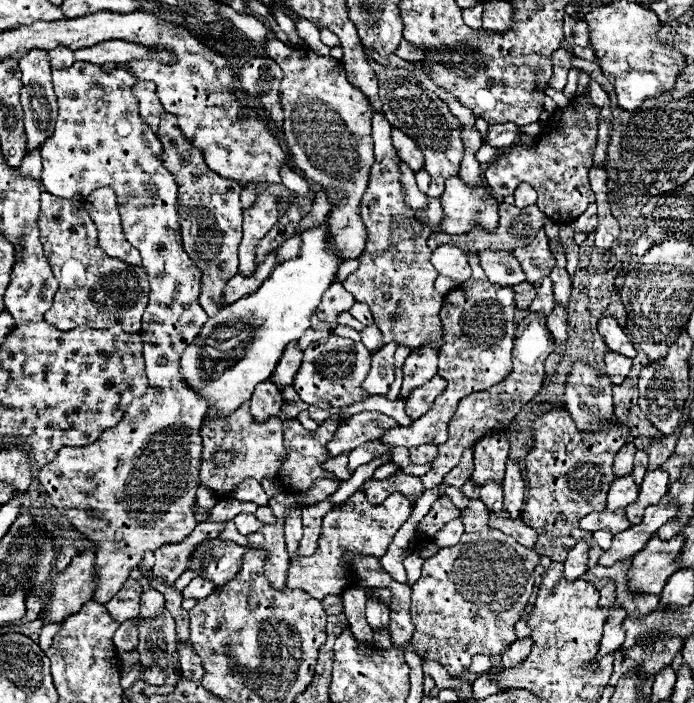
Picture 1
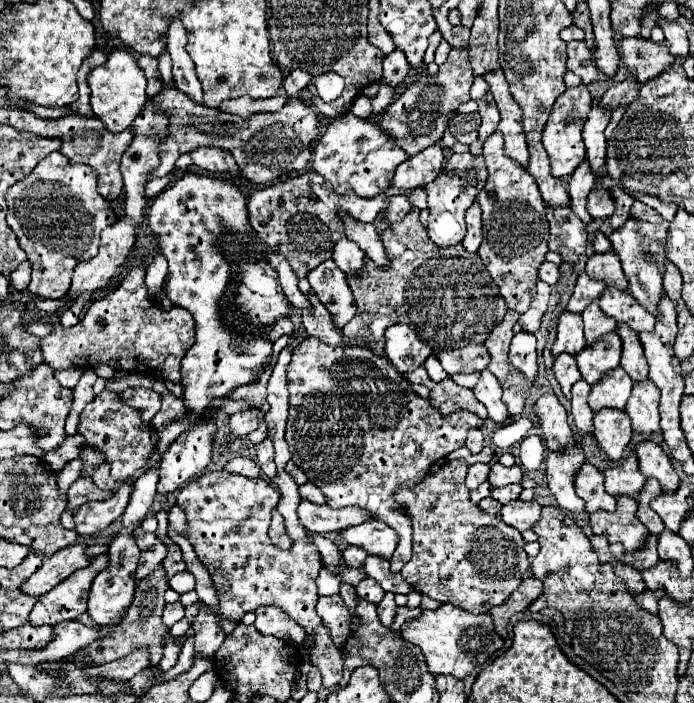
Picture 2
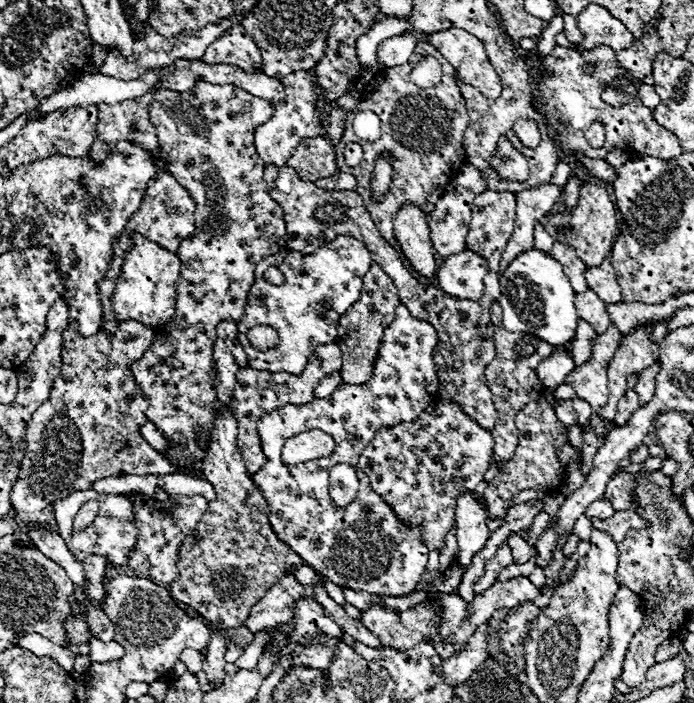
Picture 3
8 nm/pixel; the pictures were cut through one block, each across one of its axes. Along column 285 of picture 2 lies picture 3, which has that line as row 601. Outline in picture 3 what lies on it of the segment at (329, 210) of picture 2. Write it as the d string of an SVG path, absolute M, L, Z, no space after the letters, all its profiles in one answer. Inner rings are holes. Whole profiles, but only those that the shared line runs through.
M222 320L216 330L212 354L212 376L216 380L216 420L212 424L210 448L202 460L202 468L208 482L214 486L218 500L210 502L208 512L180 546L176 562L180 580L170 586L172 598L192 606L202 618L208 620L210 626L218 630L240 628L248 618L250 608L284 576L284 566L302 566L300 556L274 536L268 524L268 502L254 486L252 474L246 470L242 452L236 444L238 420L228 410L238 372L238 366L230 354L236 332L238 330L232 320Z

